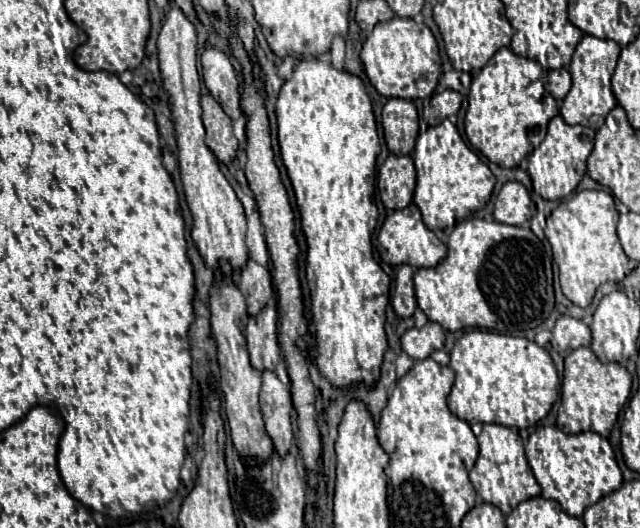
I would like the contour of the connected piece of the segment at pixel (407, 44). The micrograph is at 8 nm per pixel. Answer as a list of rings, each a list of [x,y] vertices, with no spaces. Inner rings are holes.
[[[392,17],[386,23],[378,23],[368,35],[360,51],[360,59],[370,83],[384,97],[422,99],[430,97],[438,85],[440,55],[436,39],[424,23],[416,23],[414,19]]]

